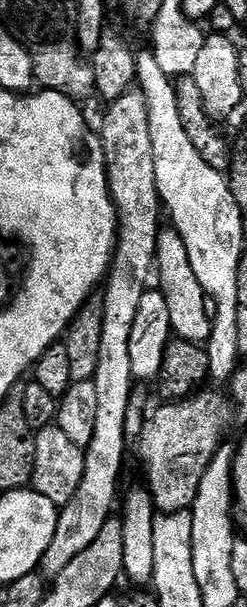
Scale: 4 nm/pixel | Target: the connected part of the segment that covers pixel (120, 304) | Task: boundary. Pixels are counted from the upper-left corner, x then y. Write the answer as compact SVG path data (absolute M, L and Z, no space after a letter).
M133 87L120 99L107 106L108 114L104 117L104 130L99 130L100 142L104 144L104 158L108 164L108 194L116 205L118 232L116 235L116 251L112 259L112 268L108 271L106 288L102 293L104 318L102 319L102 352L98 359L98 371L94 378L94 391L98 394L98 416L94 419L94 439L84 449L86 471L82 473L82 484L78 487L78 495L70 499L59 510L60 518L54 531L54 539L50 539L50 547L42 562L42 569L49 578L56 578L81 551L86 551L94 539L102 532L102 527L113 516L112 508L117 508L116 488L120 485L120 472L124 469L124 456L128 453L130 438L126 435L126 411L134 396L134 378L130 371L130 327L134 327L134 319L138 315L138 306L142 295L149 288L148 276L153 276L156 264L156 244L162 232L162 202L158 183L154 175L154 146L150 144L150 111L146 107L146 95L139 88Z

